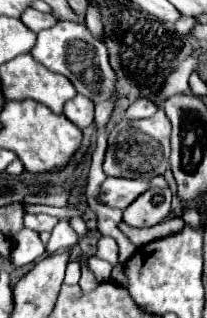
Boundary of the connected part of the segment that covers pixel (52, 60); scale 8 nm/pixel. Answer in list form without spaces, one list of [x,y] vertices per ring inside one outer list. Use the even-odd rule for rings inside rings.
[[[59,21],[55,27],[43,29],[37,35],[37,43],[31,49],[31,55],[49,71],[65,75],[77,93],[89,97],[95,103],[117,95],[117,77],[107,61],[107,49],[85,25],[79,25],[75,21]]]

